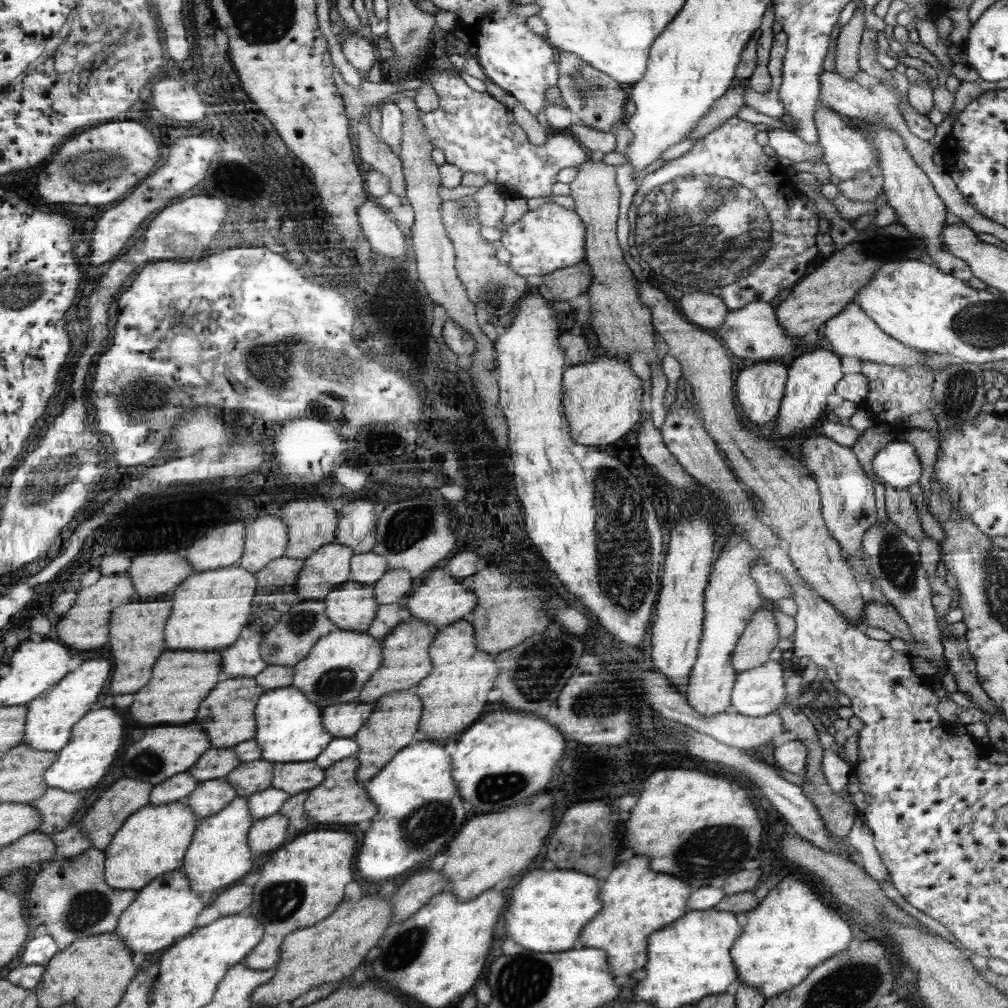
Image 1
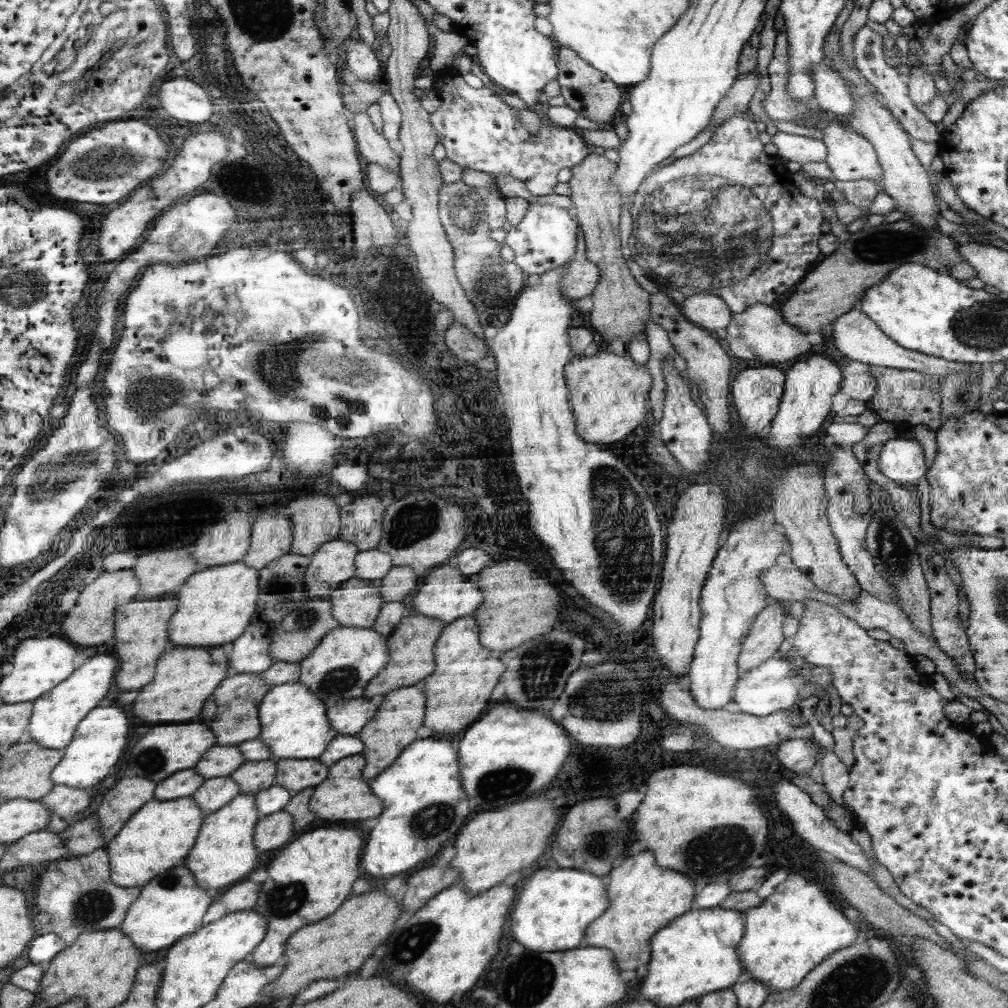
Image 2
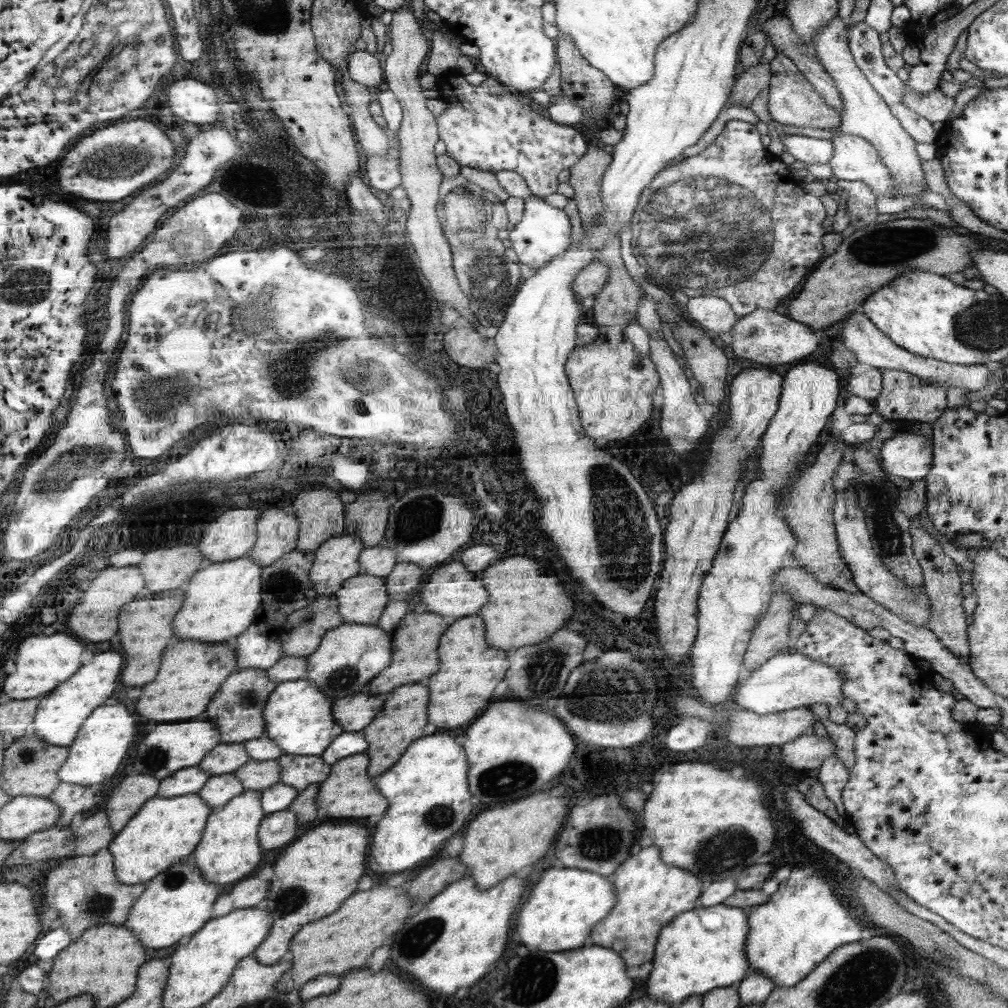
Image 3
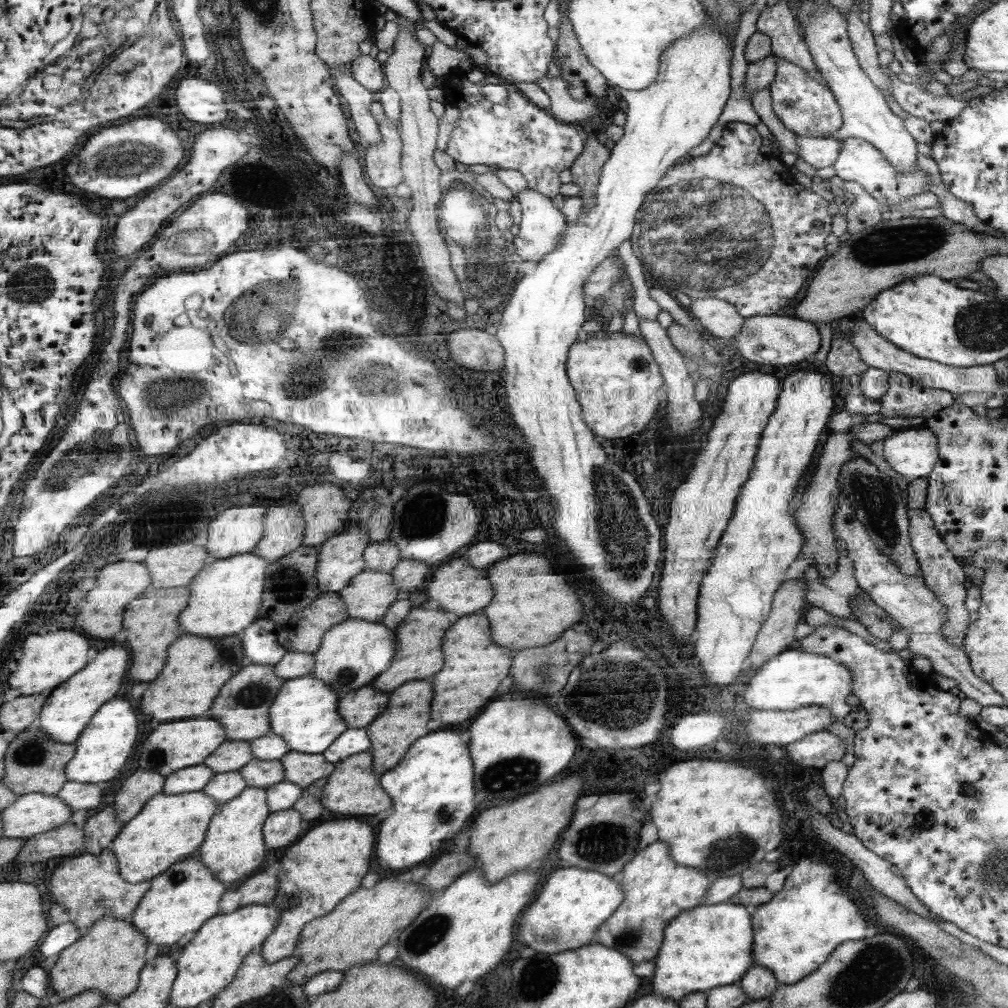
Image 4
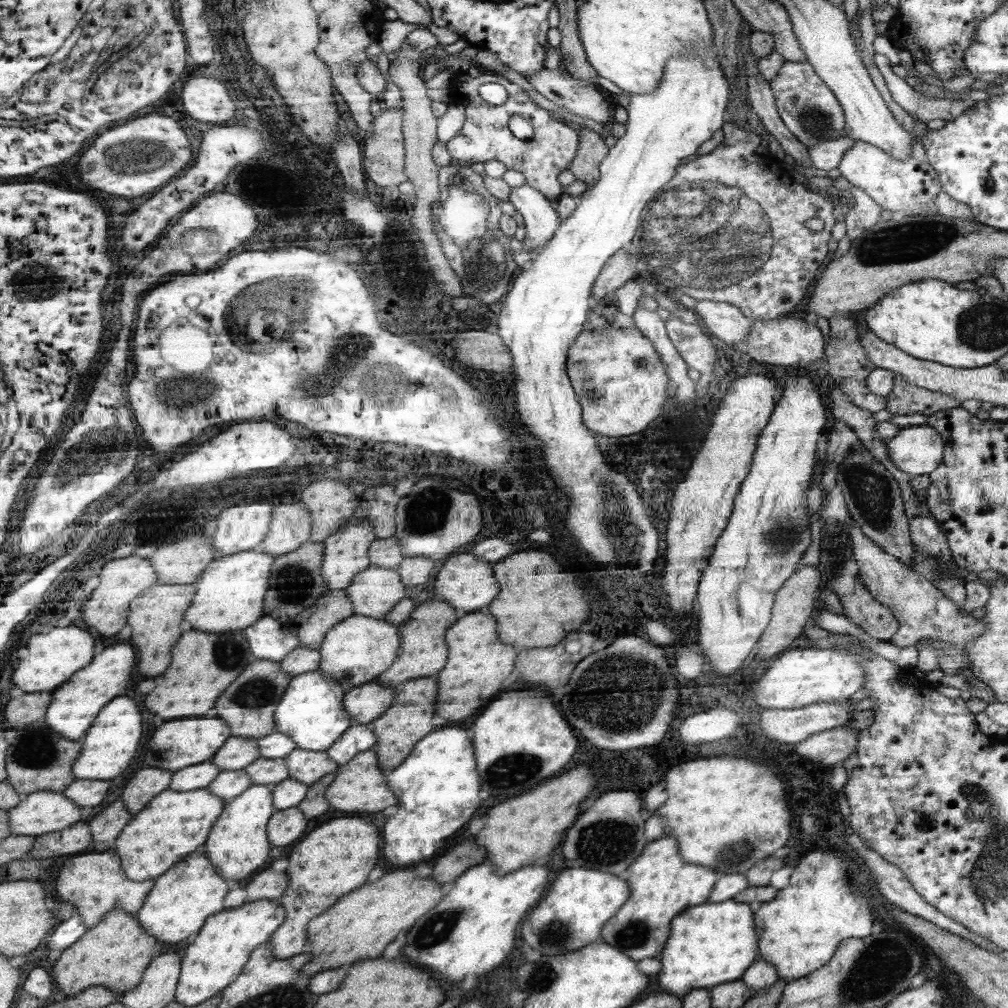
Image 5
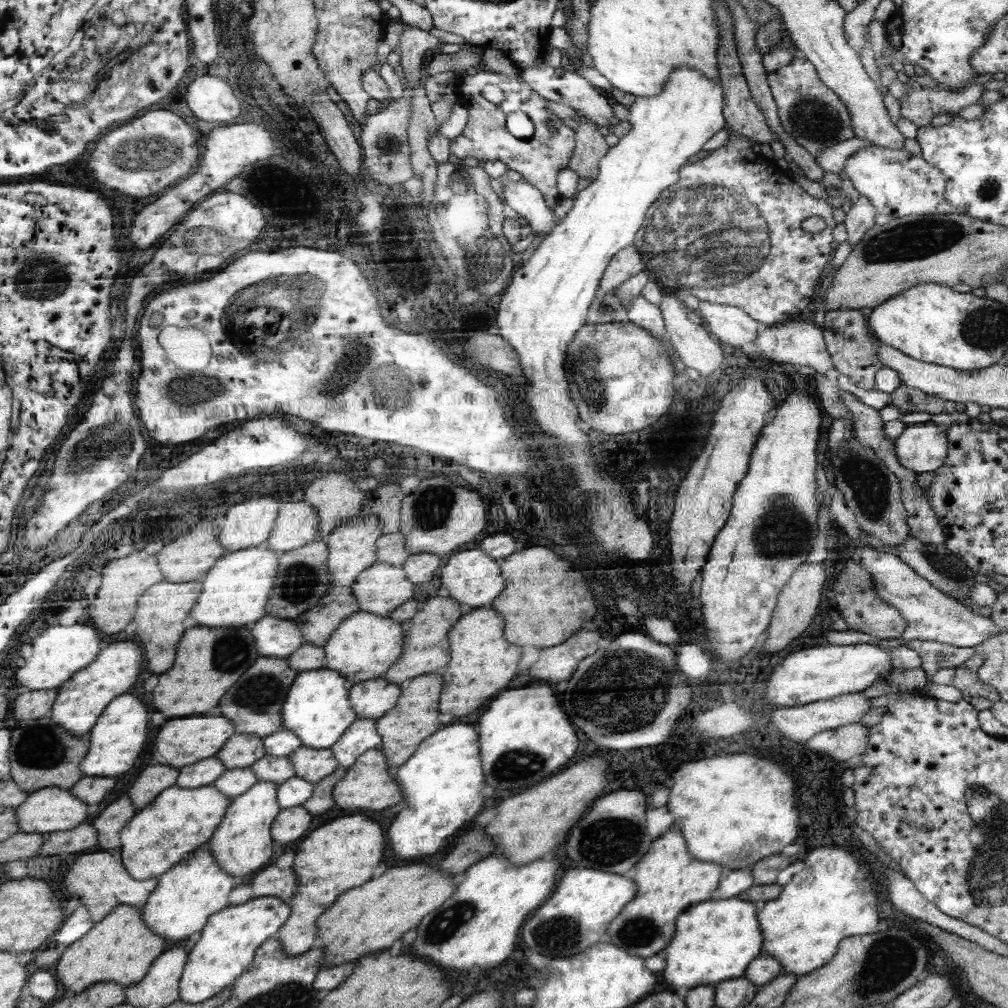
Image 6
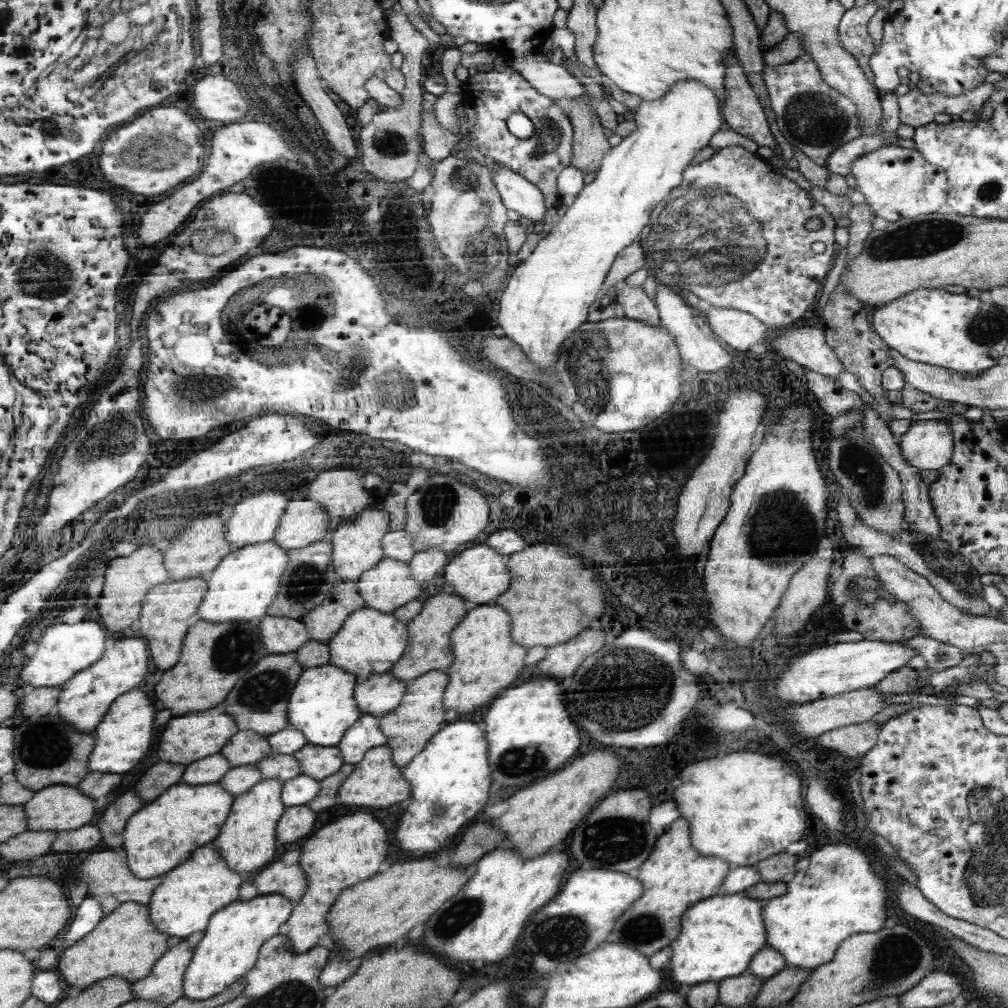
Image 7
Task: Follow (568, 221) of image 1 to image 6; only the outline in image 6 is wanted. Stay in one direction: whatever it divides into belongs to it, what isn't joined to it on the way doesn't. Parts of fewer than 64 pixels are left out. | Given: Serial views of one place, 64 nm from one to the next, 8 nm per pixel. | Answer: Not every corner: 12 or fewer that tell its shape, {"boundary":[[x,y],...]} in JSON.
{"boundary":[[499,179],[502,198],[526,218],[536,237],[550,233],[554,214],[538,187]]}

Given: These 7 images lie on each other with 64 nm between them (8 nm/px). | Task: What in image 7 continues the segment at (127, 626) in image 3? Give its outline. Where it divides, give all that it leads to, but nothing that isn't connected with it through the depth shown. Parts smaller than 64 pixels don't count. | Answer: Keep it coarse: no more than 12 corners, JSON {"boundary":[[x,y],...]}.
{"boundary":[[206,579],[168,581],[145,595],[142,639],[154,666],[178,662]]}

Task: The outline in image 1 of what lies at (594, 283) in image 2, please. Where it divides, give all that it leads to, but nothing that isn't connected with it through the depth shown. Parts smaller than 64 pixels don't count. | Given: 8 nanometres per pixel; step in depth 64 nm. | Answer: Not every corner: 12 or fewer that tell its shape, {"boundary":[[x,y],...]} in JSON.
{"boundary":[[584,260],[549,272],[542,280],[555,301],[588,291],[592,270]]}

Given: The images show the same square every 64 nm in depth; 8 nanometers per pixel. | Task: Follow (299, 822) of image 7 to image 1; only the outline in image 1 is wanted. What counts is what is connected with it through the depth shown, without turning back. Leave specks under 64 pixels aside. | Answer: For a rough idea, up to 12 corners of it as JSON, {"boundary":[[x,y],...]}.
{"boundary":[[280,812],[254,819],[248,846],[256,853],[278,850],[288,818]]}

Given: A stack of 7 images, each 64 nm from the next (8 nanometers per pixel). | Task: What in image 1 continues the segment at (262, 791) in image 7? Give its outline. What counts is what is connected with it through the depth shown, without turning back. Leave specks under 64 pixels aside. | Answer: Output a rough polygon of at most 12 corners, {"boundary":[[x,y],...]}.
{"boundary":[[248,797],[202,818],[180,870],[198,894],[252,868]]}

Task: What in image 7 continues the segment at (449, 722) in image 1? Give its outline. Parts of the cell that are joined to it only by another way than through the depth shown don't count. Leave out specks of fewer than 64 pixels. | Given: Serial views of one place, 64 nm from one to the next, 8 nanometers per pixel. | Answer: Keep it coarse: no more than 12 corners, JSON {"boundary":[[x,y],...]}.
{"boundary":[[471,605],[452,633],[446,710],[468,714],[522,672],[510,616]]}

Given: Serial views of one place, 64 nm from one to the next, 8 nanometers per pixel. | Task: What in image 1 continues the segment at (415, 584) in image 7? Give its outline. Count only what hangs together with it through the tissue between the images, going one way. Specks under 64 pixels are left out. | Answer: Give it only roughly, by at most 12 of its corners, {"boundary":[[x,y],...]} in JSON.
{"boundary":[[344,582],[324,598],[341,630],[366,633],[379,608],[373,585]]}

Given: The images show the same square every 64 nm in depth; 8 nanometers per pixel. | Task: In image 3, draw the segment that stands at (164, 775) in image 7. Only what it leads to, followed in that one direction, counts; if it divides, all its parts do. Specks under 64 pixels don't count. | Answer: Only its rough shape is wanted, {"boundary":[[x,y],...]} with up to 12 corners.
{"boundary":[[150,774],[125,777],[104,812],[118,834],[160,792]]}

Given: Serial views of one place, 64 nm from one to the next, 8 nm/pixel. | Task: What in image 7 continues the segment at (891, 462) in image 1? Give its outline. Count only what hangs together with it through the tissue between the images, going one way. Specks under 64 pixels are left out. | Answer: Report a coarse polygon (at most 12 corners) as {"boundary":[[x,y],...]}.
{"boundary":[[917,420],[901,435],[904,460],[940,470],[954,453],[946,420]]}

